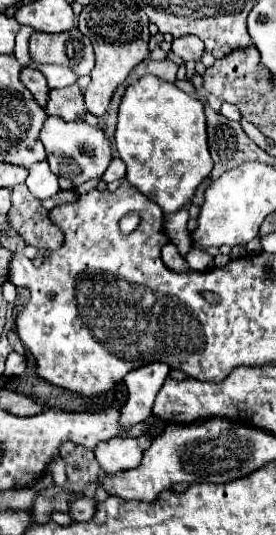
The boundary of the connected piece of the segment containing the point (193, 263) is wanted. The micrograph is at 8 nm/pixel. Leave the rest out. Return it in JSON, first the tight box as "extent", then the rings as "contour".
{"extent":[186,249,214,271],"contour":[[[190,249],[190,253],[186,255],[186,261],[188,261],[190,269],[194,269],[194,271],[208,271],[208,269],[214,269],[214,257],[208,255],[206,251]]]}

